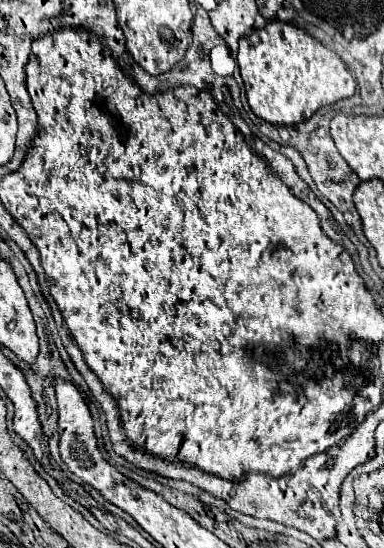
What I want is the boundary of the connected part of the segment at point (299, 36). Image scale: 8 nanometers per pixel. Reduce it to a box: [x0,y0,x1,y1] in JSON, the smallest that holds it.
[237,20,355,126]

